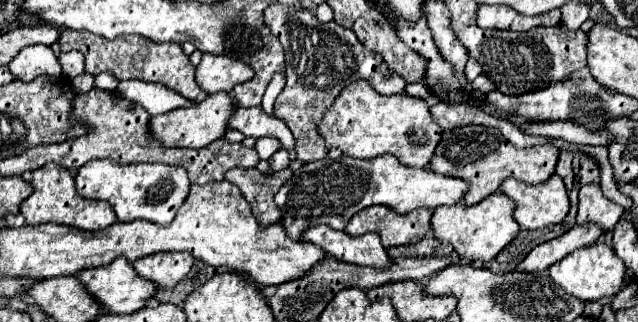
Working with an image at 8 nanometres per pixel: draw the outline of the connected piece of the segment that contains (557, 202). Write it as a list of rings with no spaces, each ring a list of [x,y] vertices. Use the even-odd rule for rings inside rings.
[[[556,174],[548,182],[535,186],[508,178],[500,188],[516,202],[514,218],[522,230],[538,230],[560,224],[570,210],[566,186]]]

